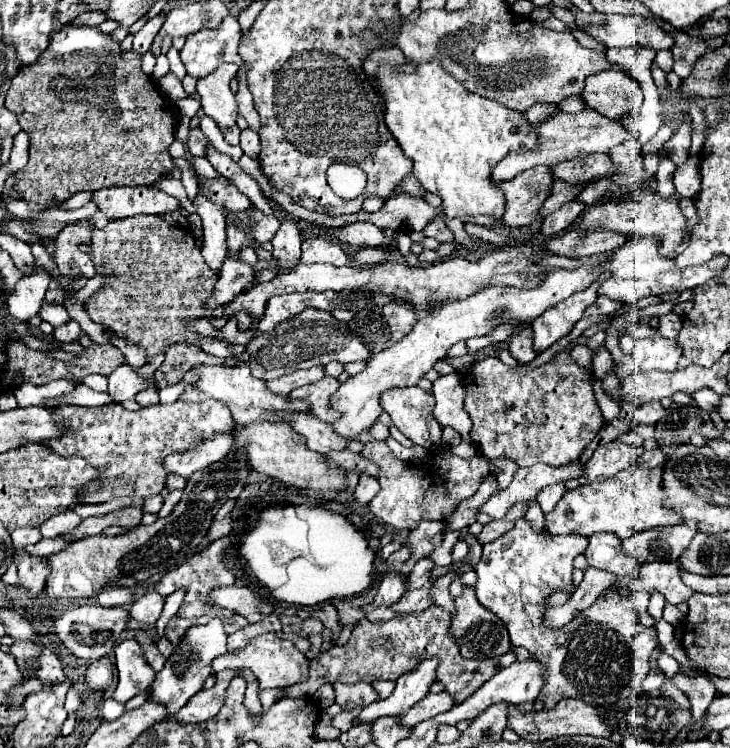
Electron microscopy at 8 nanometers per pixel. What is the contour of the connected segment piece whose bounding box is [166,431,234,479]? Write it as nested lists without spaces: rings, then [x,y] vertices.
[[[234,431],[202,439],[192,447],[188,447],[186,451],[166,457],[166,473],[178,473],[184,479],[188,479],[192,473],[196,473],[196,469],[204,469],[204,465],[220,461],[220,457],[228,453],[232,443],[234,443]]]

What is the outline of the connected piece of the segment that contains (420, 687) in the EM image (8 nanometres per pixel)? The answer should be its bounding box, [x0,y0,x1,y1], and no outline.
[358,657,438,723]

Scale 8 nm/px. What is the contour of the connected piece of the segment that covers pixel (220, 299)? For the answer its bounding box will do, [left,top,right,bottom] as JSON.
[206,257,256,317]

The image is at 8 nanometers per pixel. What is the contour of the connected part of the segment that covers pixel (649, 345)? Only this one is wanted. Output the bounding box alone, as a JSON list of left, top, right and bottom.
[632,335,682,371]

